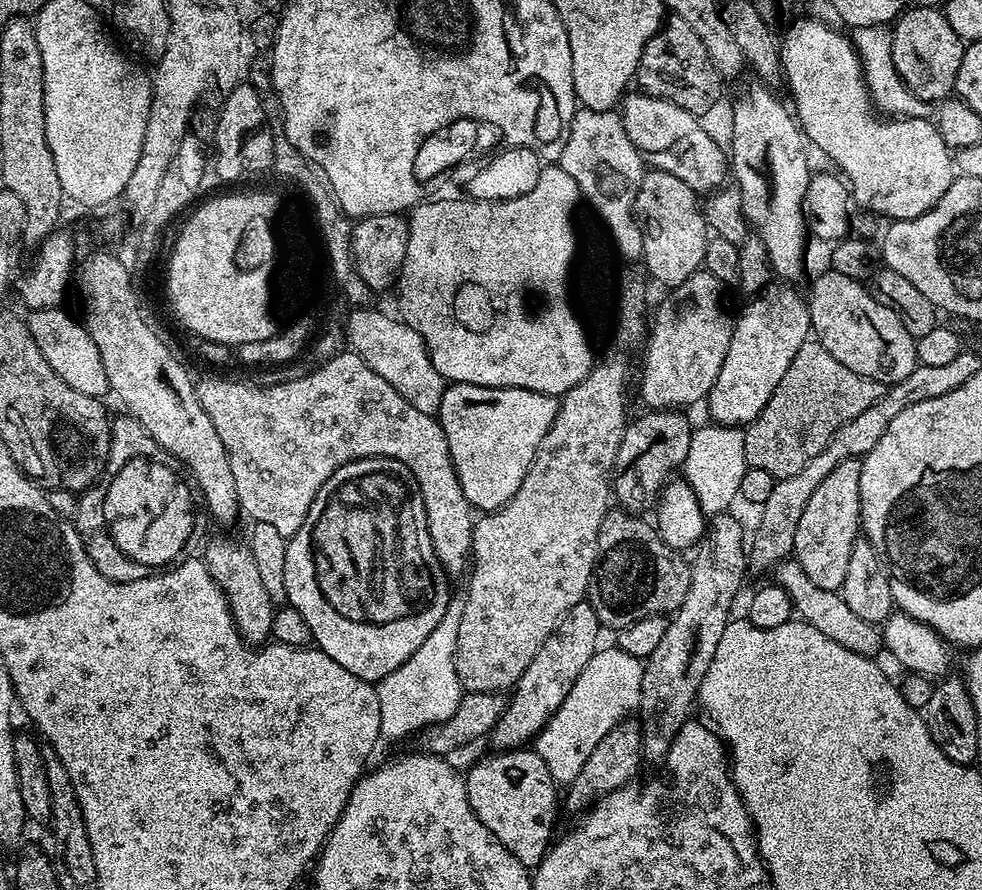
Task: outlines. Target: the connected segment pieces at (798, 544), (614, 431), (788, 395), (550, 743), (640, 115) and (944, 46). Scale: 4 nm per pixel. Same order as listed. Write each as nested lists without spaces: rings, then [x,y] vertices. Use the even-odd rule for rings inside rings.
[[[859,459],[843,460],[822,478],[818,490],[810,494],[806,510],[802,510],[802,519],[798,530],[794,530],[794,559],[806,570],[806,578],[814,586],[831,592],[839,590],[846,582],[846,566],[850,566],[850,550],[861,535],[860,523],[860,479],[862,463]]]
[[[597,363],[588,376],[582,378],[582,382],[578,382],[578,386],[574,386],[564,393],[559,401],[554,422],[550,426],[546,438],[542,438],[520,489],[502,507],[481,515],[473,523],[472,555],[470,557],[473,562],[470,568],[472,581],[468,584],[468,597],[464,600],[464,609],[460,612],[460,621],[456,624],[456,637],[454,637],[456,669],[461,689],[469,692],[504,692],[515,688],[516,683],[522,678],[526,666],[530,666],[531,660],[534,659],[534,654],[538,654],[538,650],[542,650],[542,642],[546,642],[546,638],[550,638],[550,634],[554,634],[554,630],[567,618],[573,606],[585,599],[588,584],[592,581],[592,573],[596,570],[600,551],[598,534],[602,526],[602,518],[610,510],[610,503],[608,504],[608,496],[610,500],[610,473],[616,462],[618,446],[624,437],[624,429],[628,427],[629,423],[627,370],[620,364]]]
[[[801,343],[790,362],[790,370],[782,374],[782,382],[778,382],[774,394],[770,394],[770,402],[766,402],[758,418],[754,418],[752,423],[743,429],[744,462],[747,467],[766,470],[774,477],[798,474],[798,470],[802,470],[802,466],[806,466],[810,458],[818,458],[818,454],[830,442],[838,426],[862,414],[860,408],[852,404],[852,400],[856,400],[856,392],[852,392],[854,370],[850,370],[850,366],[840,368],[841,365],[842,362],[838,362],[838,358],[834,358],[834,354],[830,354],[830,350],[826,350],[821,344]]]
[[[618,646],[601,647],[594,658],[586,662],[582,674],[578,674],[578,682],[570,686],[566,702],[558,706],[544,729],[534,738],[534,750],[542,762],[546,762],[553,781],[571,782],[582,766],[586,766],[586,758],[590,758],[594,746],[598,746],[598,742],[602,742],[602,738],[606,738],[616,724],[639,709],[643,673],[644,660],[626,654]]]
[[[643,90],[635,91],[629,91],[623,97],[618,108],[618,115],[626,130],[626,138],[630,138],[630,142],[639,150],[645,161],[655,171],[674,174],[676,178],[686,182],[687,186],[690,186],[697,194],[708,194],[721,187],[725,183],[724,175],[726,177],[729,175],[730,160],[725,149],[723,152],[719,142],[704,129],[704,124],[700,121],[703,119],[695,112],[682,110],[682,106],[678,106],[672,100],[665,100],[663,96],[650,96]]]
[[[905,7],[891,29],[891,36],[893,65],[908,90],[927,102],[949,99],[956,87],[958,66],[962,66],[966,44],[954,34],[943,11],[939,7]]]

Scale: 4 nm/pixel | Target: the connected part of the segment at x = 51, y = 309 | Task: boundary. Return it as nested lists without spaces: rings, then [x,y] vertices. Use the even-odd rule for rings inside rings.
[[[45,305],[42,308],[31,309],[26,316],[28,329],[35,344],[42,351],[50,368],[64,382],[79,390],[82,394],[96,399],[103,399],[111,391],[106,370],[99,357],[97,347],[92,343],[88,332],[83,327],[68,318],[67,314],[57,305]]]

